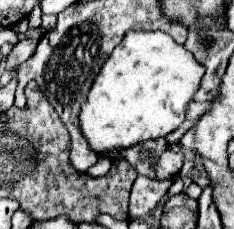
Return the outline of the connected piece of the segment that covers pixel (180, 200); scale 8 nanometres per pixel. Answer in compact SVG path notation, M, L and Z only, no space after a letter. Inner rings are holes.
M177 194L177 196L169 198L169 202L165 204L165 212L171 210L171 208L175 208L175 206L185 206L185 208L189 208L189 210L193 210L193 212L198 211L198 202L191 200L191 198L185 196L185 194Z

